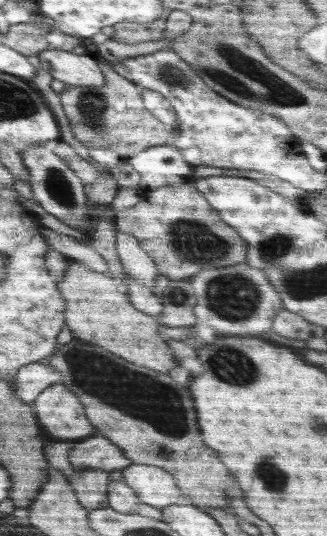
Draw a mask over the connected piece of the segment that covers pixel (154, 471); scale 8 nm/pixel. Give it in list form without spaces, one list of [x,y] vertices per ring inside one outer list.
[[[131,463],[122,469],[122,480],[147,505],[159,508],[188,504],[173,476],[163,468]]]

